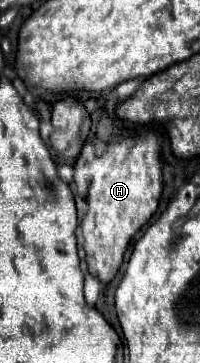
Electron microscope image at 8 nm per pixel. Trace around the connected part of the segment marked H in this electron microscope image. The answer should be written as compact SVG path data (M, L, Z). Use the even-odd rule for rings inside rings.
M147 133L141 137L115 139L111 145L107 145L101 157L95 157L93 145L85 143L79 155L81 161L89 159L87 163L89 175L83 173L83 169L79 171L75 169L77 193L83 199L87 195L87 179L89 179L89 195L87 195L89 211L81 223L85 263L89 273L105 285L117 275L123 263L123 255L135 233L153 217L153 213L159 207L159 197L163 191L159 149L161 149L161 137L157 133Z

